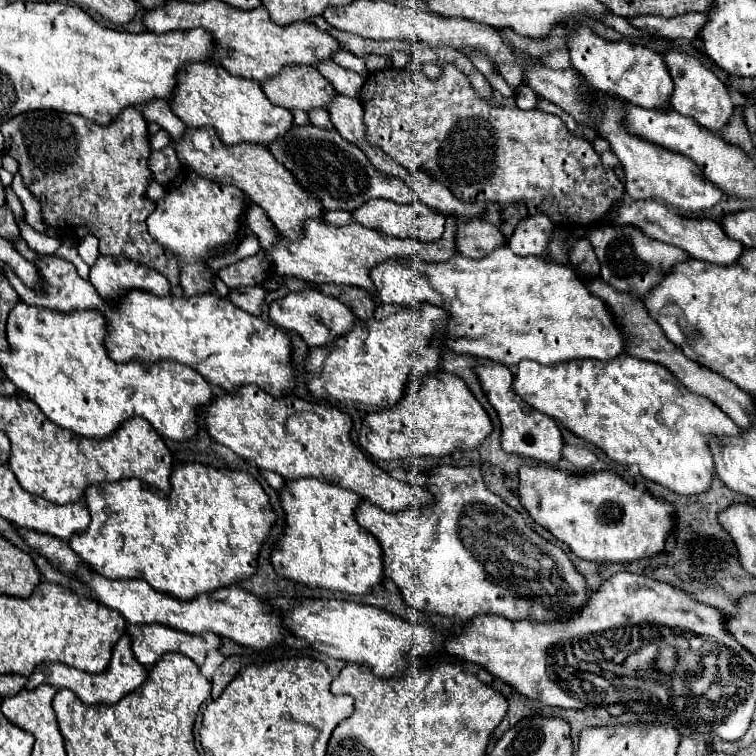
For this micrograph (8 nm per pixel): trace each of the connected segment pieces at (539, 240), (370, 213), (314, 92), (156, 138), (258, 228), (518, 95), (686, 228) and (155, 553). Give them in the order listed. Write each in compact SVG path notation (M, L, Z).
M544 214L528 216L518 222L508 244L514 250L514 254L522 256L532 254L548 260L548 242L552 234L554 234L554 224L550 222L550 218L546 218Z
M368 200L360 208L352 210L350 214L352 214L354 222L368 226L368 228L374 228L374 230L388 234L388 236L396 236L396 238L412 238L418 242L434 242L444 232L444 218L440 214L434 214L434 210L430 210L420 200L416 200L412 204L396 204L390 200Z
M284 66L282 72L262 82L270 102L288 110L326 108L334 96L334 86L312 66Z
M163 129L150 137L150 145L153 150L161 150L171 144L170 135Z
M250 204L244 212L244 220L246 220L248 228L258 236L262 248L270 248L278 240L274 224L264 216L264 210L260 206Z
M520 84L515 91L516 105L522 110L535 109L539 98L532 89L524 84Z
M656 200L624 204L618 210L616 218L612 220L612 226L636 226L648 238L654 238L654 240L678 246L684 252L688 252L692 258L714 262L714 264L722 264L722 266L728 266L728 264L736 262L740 258L742 250L744 250L744 246L740 242L736 242L736 240L726 236L726 232L722 230L722 226L718 222L708 220L708 218L684 218L684 216L672 212L666 204L656 202Z
M186 462L172 468L170 486L172 490L168 494L158 488L150 488L138 478L88 486L84 502L92 520L86 532L78 532L70 538L72 550L100 576L114 580L142 578L158 592L166 592L182 600L194 598L196 594L208 594L210 590L218 590L252 576L258 568L256 556L260 544L276 520L270 500L258 480L242 470L218 470L198 462Z

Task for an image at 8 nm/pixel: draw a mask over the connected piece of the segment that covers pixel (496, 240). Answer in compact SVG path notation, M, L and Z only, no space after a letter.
M470 220L456 226L456 250L470 258L482 258L486 252L492 252L504 246L504 234L490 222Z

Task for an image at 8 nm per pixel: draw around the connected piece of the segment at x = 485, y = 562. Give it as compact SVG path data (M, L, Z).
M432 466L426 472L426 480L426 490L434 496L432 506L414 504L398 512L384 512L382 508L376 510L372 502L360 500L356 510L358 524L374 534L382 546L384 576L396 582L409 606L430 614L460 618L460 622L488 612L510 620L530 618L534 622L552 622L570 618L584 606L590 590L568 556L528 528L522 514L492 494L478 466Z

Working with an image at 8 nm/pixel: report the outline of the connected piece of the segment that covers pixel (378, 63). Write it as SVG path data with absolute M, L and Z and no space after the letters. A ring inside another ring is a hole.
M366 54L364 56L364 62L369 72L376 72L382 70L382 68L392 66L392 62L390 62L388 56L378 56L378 54Z

